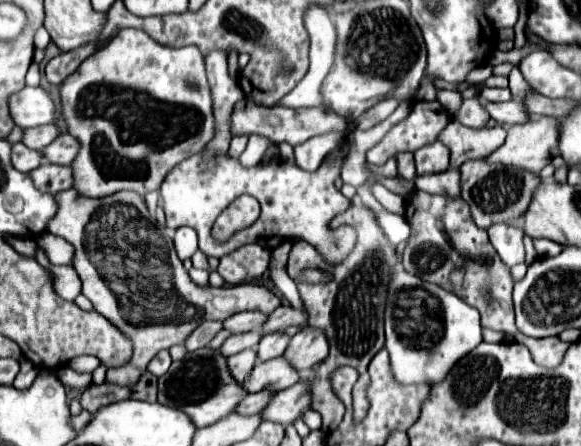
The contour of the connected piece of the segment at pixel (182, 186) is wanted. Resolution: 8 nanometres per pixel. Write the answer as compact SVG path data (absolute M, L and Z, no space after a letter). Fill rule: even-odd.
M197 152L187 160L183 160L181 164L177 164L161 184L167 228L171 230L181 226L195 228L199 234L199 248L207 252L207 256L217 258L249 242L257 242L265 248L275 248L283 240L303 238L309 244L315 244L315 248L319 248L319 252L327 262L331 264L341 262L355 246L355 230L351 226L341 226L335 232L329 228L333 216L349 208L349 200L335 188L335 180L342 168L342 161L343 158L340 158L327 162L327 165L324 161L316 172L307 174L283 158L275 158L267 164L245 168L237 158L229 158L227 154L205 158L203 152ZM243 194L255 196L259 200L261 216L253 222L253 226L237 230L229 240L225 242L215 240L211 228L217 216L231 204L231 200Z

